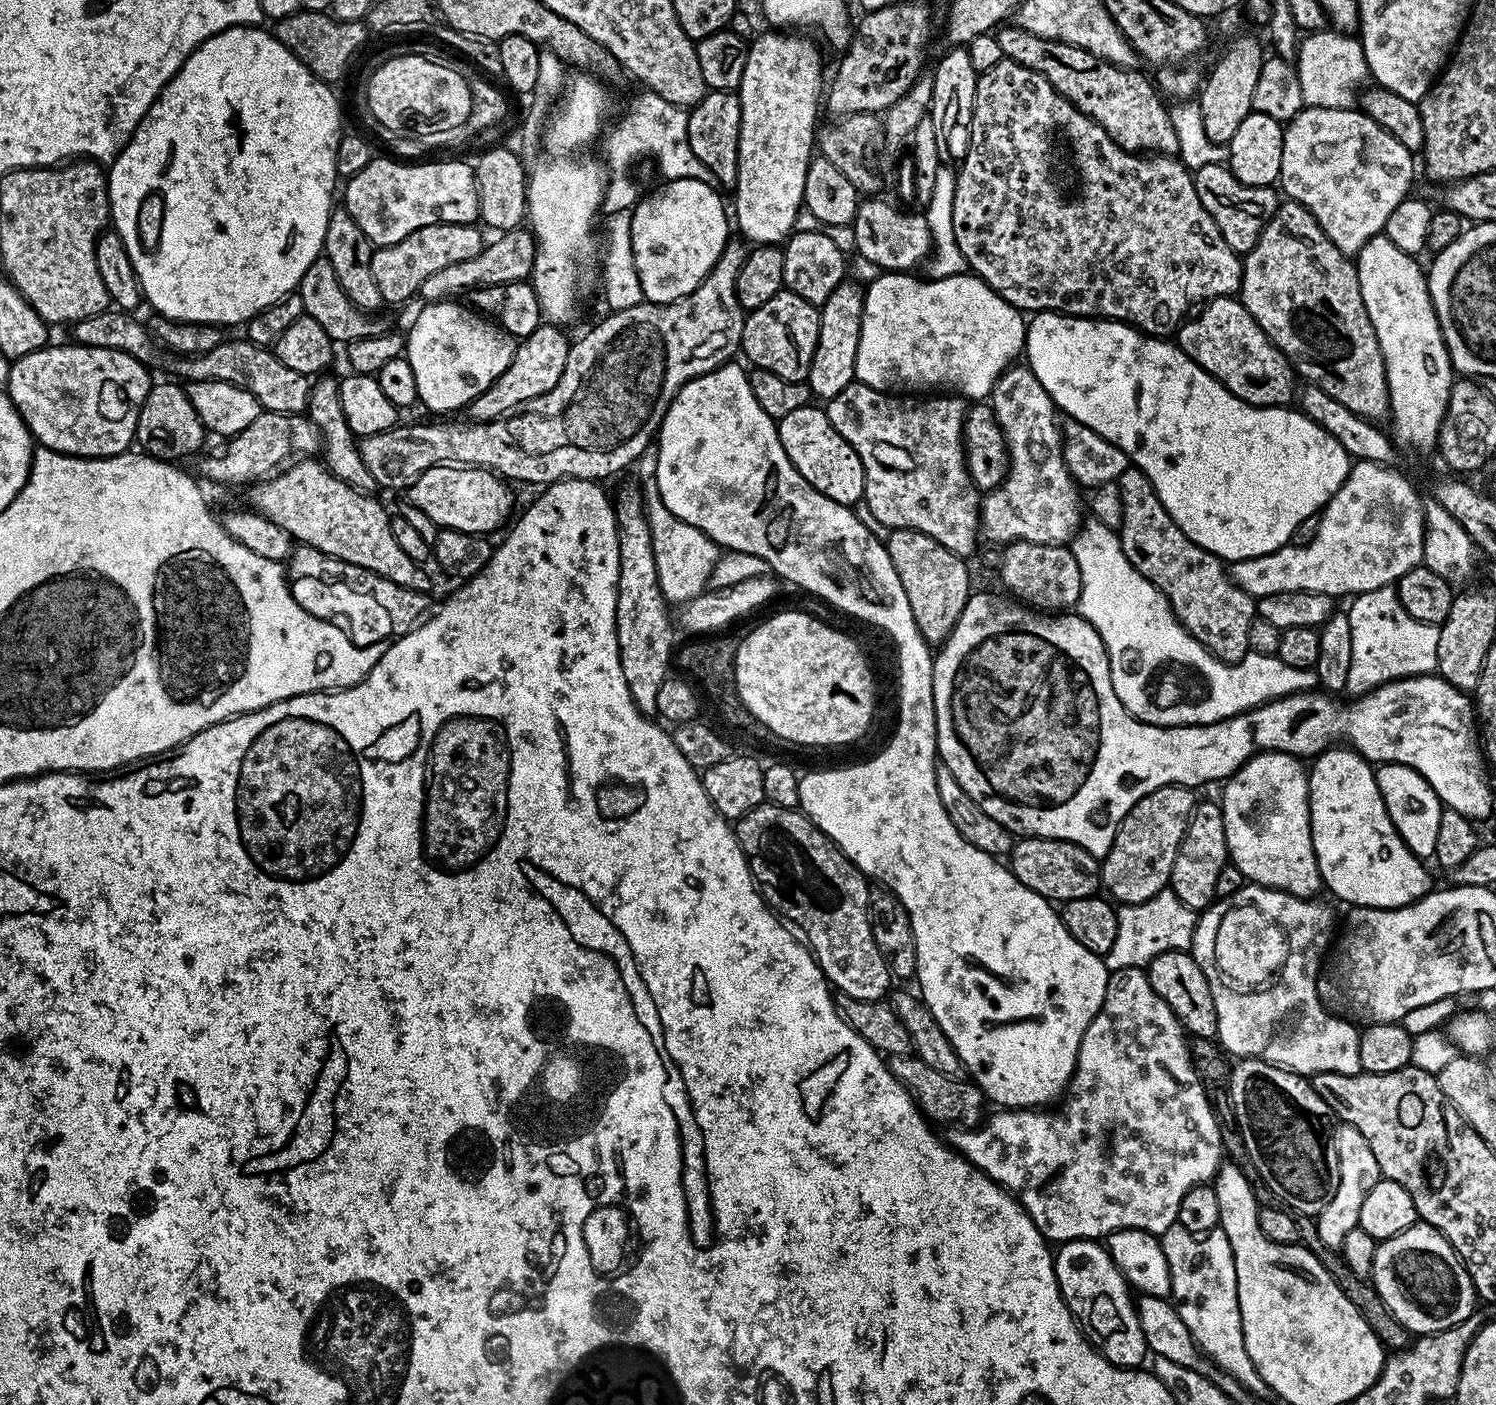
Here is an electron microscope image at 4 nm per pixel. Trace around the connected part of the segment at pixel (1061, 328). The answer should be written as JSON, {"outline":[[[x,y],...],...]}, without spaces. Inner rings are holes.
{"outline":[[[1037,312],[1031,317],[1026,328],[1026,357],[1028,356],[1026,364],[1032,369],[1038,382],[1042,382],[1046,394],[1050,394],[1057,409],[1065,417],[1084,423],[1090,430],[1094,430],[1102,438],[1118,446],[1128,455],[1129,461],[1135,467],[1144,471],[1146,478],[1150,478],[1162,506],[1166,506],[1170,518],[1174,518],[1174,522],[1178,522],[1180,529],[1198,546],[1210,550],[1225,562],[1258,558],[1262,554],[1270,554],[1274,550],[1283,548],[1291,541],[1294,530],[1298,530],[1298,525],[1306,522],[1306,518],[1317,515],[1342,486],[1350,467],[1347,450],[1325,428],[1315,424],[1310,417],[1299,410],[1293,410],[1288,406],[1259,408],[1247,404],[1242,398],[1226,390],[1206,370],[1199,368],[1175,343],[1168,343],[1172,342],[1149,336],[1130,324],[1120,323],[1119,320],[1065,316],[1058,312]]]}

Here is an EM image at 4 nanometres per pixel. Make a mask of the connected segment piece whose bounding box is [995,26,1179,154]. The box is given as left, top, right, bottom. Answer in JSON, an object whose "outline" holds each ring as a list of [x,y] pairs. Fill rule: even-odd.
{"outline":[[[1004,26],[995,33],[1005,58],[1018,62],[1046,78],[1058,94],[1065,96],[1082,114],[1086,114],[1119,148],[1137,154],[1176,154],[1178,135],[1171,125],[1169,109],[1155,83],[1137,70],[1120,68],[1084,48],[1066,42],[1038,38],[1015,26]]]}

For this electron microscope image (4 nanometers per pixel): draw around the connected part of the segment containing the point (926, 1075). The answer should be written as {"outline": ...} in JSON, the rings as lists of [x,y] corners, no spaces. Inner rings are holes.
{"outline":[[[915,1054],[907,1056],[894,1056],[887,1061],[888,1068],[898,1078],[898,1082],[916,1101],[920,1111],[924,1113],[929,1121],[940,1124],[952,1124],[953,1129],[958,1128],[979,1128],[985,1119],[984,1104],[986,1097],[984,1091],[971,1079],[946,1078],[938,1070],[930,1070],[926,1062],[922,1062]]]}

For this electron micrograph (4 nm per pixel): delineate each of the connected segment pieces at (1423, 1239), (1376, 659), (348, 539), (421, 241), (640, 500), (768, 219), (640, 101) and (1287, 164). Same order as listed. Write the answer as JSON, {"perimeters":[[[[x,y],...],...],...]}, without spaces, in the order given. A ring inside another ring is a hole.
{"perimeters":[[[[1423,1222],[1376,1245],[1370,1283],[1401,1329],[1430,1336],[1471,1321],[1478,1297],[1460,1256],[1434,1226]]],[[[1395,587],[1359,593],[1352,602],[1353,604],[1346,608],[1346,615],[1350,622],[1350,674],[1347,691],[1352,692],[1353,697],[1373,692],[1378,686],[1389,684],[1391,680],[1401,680],[1407,676],[1426,676],[1436,672],[1439,627],[1435,624],[1418,622],[1418,618],[1410,618]]],[[[297,459],[271,478],[253,483],[247,492],[252,503],[249,505],[270,518],[274,526],[282,526],[293,541],[308,544],[354,566],[362,566],[415,592],[431,589],[432,580],[420,569],[423,567],[399,548],[390,512],[375,500],[375,495],[354,490],[346,486],[346,482],[334,478],[319,459]]],[[[431,224],[406,234],[402,242],[377,247],[372,253],[372,269],[382,298],[391,305],[415,297],[430,274],[445,266],[454,266],[454,262],[466,262],[466,258],[483,252],[486,247],[483,234],[476,224]]],[[[624,484],[617,490],[616,496],[614,492],[614,507],[616,509],[616,533],[618,534],[618,542],[620,543],[620,569],[618,570],[618,582],[616,583],[616,633],[618,634],[618,650],[620,651],[620,661],[622,662],[622,678],[626,678],[626,686],[630,686],[630,698],[634,698],[636,709],[643,716],[652,718],[656,716],[656,707],[658,706],[658,689],[662,687],[662,682],[669,679],[668,663],[673,663],[674,648],[672,652],[672,624],[674,628],[674,620],[668,617],[670,605],[663,596],[658,580],[658,569],[655,565],[654,546],[651,545],[651,528],[648,516],[645,512],[644,494],[639,487],[636,488],[632,484]]],[[[768,30],[765,36],[758,36],[748,45],[746,74],[742,74],[738,89],[742,126],[734,224],[740,227],[739,235],[745,241],[753,240],[753,245],[779,245],[797,227],[804,203],[806,170],[814,158],[816,111],[822,108],[820,52],[800,34]]],[[[641,91],[641,96],[632,100],[632,105],[624,112],[624,117],[603,137],[604,156],[608,186],[604,190],[602,212],[605,217],[617,214],[618,210],[633,209],[636,206],[636,180],[632,177],[632,167],[643,156],[653,156],[665,181],[697,180],[710,185],[716,184],[714,174],[694,158],[688,141],[688,112],[674,102],[666,102],[656,92]]],[[[1305,107],[1300,111],[1292,121],[1285,125],[1282,146],[1282,166],[1280,167],[1279,187],[1283,195],[1290,199],[1293,203],[1306,206],[1315,220],[1322,226],[1323,232],[1328,238],[1334,242],[1334,246],[1338,246],[1338,250],[1342,250],[1348,257],[1355,257],[1362,250],[1362,246],[1366,246],[1366,242],[1370,242],[1370,238],[1381,235],[1384,230],[1384,224],[1392,210],[1398,206],[1402,200],[1407,199],[1412,178],[1414,176],[1414,160],[1415,155],[1406,150],[1402,142],[1398,142],[1389,131],[1385,130],[1376,120],[1370,118],[1362,110],[1356,108],[1334,108],[1334,107]]]]}

